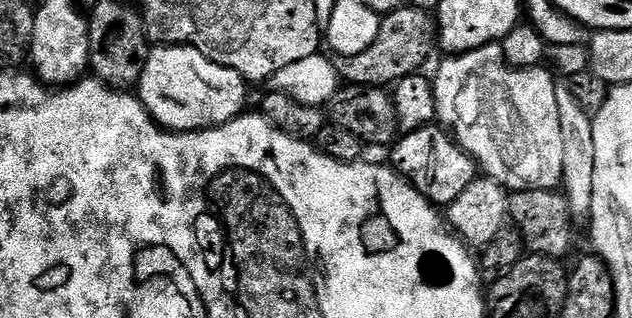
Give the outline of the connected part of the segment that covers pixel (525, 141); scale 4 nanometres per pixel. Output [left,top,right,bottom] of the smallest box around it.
[432,44,563,190]

